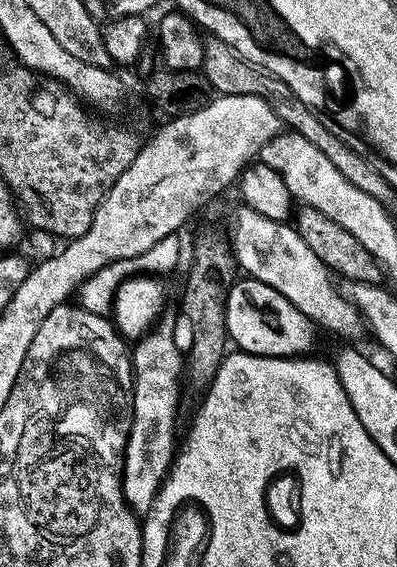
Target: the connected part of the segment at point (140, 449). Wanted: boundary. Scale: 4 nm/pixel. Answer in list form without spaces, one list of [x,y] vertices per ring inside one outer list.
[[[164,322],[158,323],[156,327],[148,331],[144,336],[136,341],[131,348],[131,359],[133,362],[133,421],[131,422],[131,430],[127,438],[127,446],[125,447],[125,464],[121,468],[121,492],[125,495],[125,503],[129,505],[134,513],[144,514],[149,511],[153,504],[153,499],[157,497],[157,492],[161,489],[161,483],[165,481],[169,474],[170,467],[175,459],[175,453],[179,448],[179,436],[177,440],[177,407],[181,404],[181,384],[183,388],[183,348],[173,341],[173,332]]]

